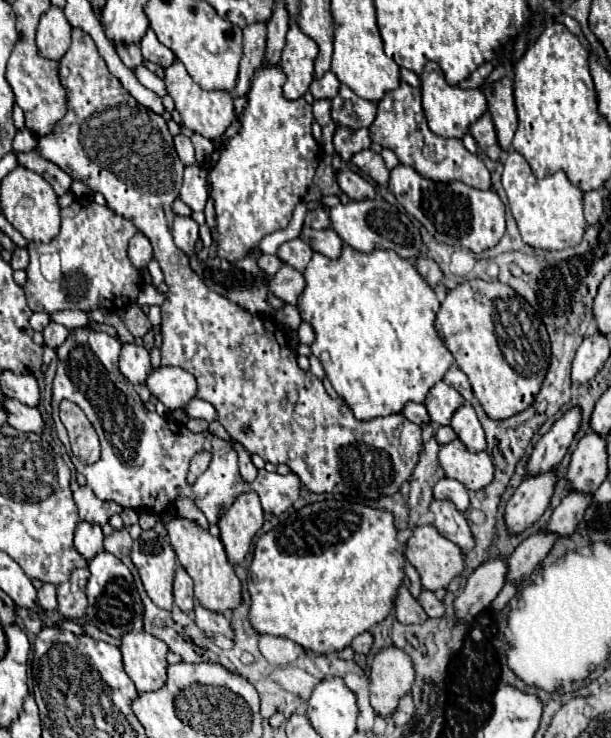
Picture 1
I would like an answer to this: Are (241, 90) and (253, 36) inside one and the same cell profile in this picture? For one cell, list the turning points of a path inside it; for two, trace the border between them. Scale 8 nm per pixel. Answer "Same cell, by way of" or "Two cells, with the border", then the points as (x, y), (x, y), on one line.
Same cell, by way of (245, 69)

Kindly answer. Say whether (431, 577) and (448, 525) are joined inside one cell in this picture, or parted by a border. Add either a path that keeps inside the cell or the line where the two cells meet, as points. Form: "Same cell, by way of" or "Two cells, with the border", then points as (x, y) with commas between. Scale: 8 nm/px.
Two cells, with the border (433, 525), (444, 536), (446, 536), (448, 540), (451, 540), (452, 542), (454, 542), (454, 544), (460, 546), (462, 552), (465, 555)

